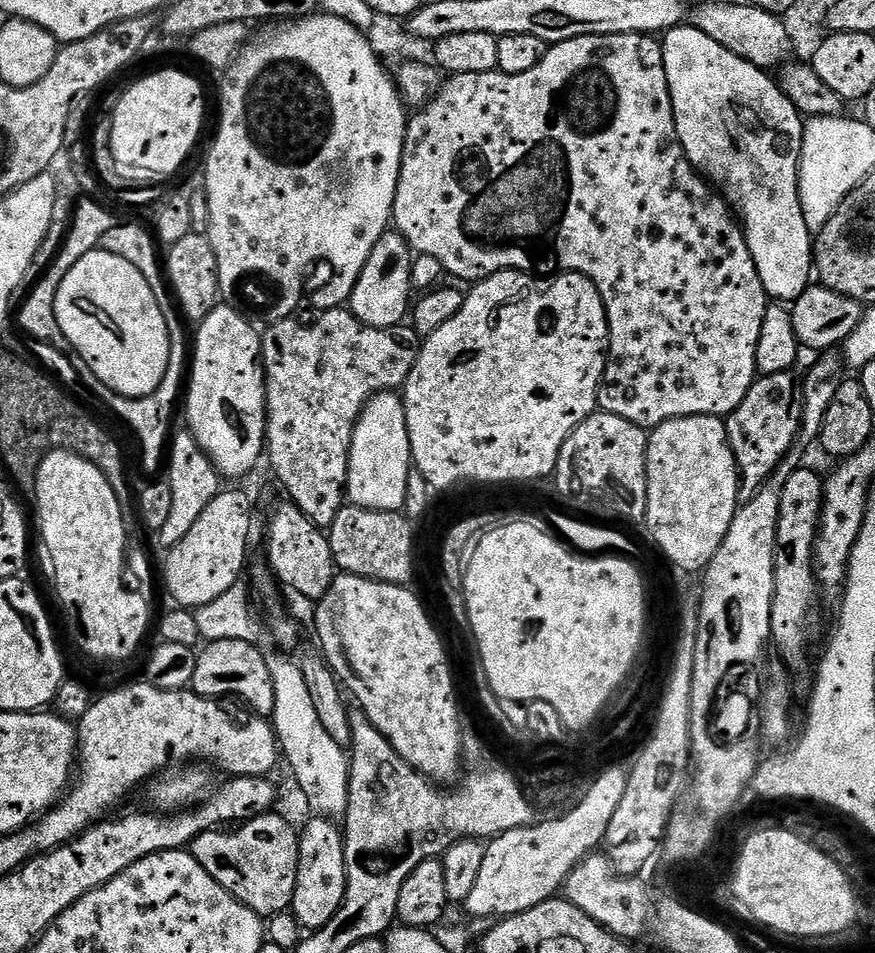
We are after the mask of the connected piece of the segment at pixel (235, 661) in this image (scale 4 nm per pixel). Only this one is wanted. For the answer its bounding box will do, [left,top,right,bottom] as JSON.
[191,640,274,717]

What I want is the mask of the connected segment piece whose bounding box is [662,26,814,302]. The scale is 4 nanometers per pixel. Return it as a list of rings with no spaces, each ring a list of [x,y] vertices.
[[[677,26],[672,28],[662,36],[662,47],[664,49],[664,69],[666,70],[666,82],[670,90],[672,99],[672,109],[674,110],[674,122],[676,123],[676,133],[682,142],[682,150],[692,167],[711,182],[718,189],[721,196],[730,205],[733,213],[738,217],[739,223],[744,229],[744,237],[748,243],[750,254],[754,258],[754,266],[758,270],[758,278],[762,278],[762,286],[768,291],[769,297],[776,302],[794,302],[806,291],[814,280],[814,233],[806,226],[806,218],[802,214],[802,202],[800,201],[800,151],[804,141],[805,121],[795,106],[786,98],[786,94],[781,90],[779,83],[772,80],[767,71],[726,50],[726,46],[718,46],[714,38],[702,34],[702,30],[691,26]]]

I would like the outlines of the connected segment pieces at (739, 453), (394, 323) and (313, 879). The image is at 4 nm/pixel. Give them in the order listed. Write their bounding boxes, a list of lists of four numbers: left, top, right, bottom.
[[727,372,804,504],[350,230,414,328],[290,815,348,930]]

